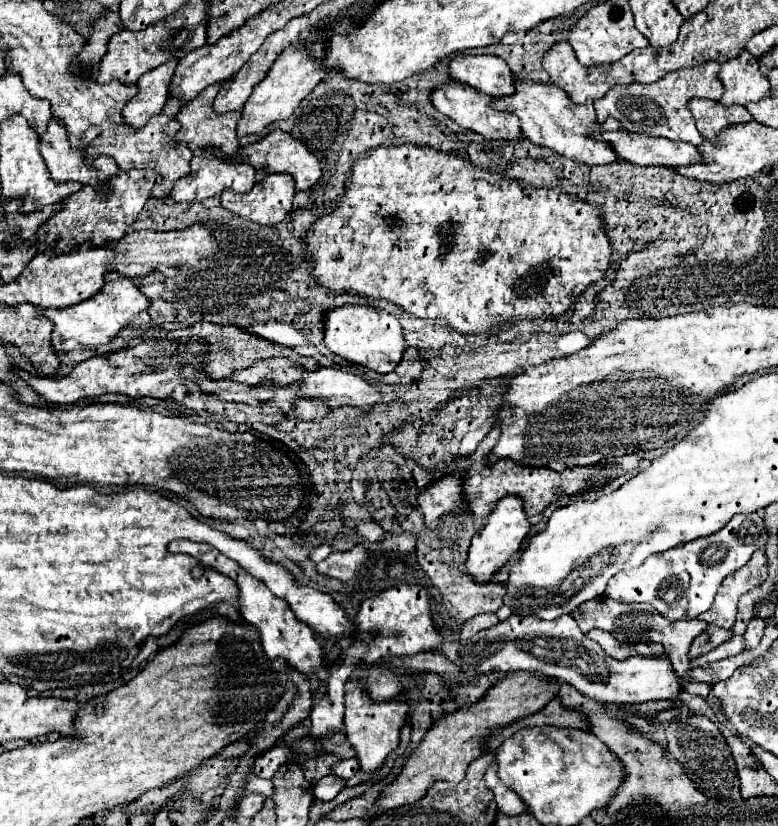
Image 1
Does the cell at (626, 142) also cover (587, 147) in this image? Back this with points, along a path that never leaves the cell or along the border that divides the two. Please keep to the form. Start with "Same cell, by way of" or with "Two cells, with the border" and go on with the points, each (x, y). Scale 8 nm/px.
Two cells, with the border (602, 131), (596, 137), (602, 141), (607, 141), (620, 159)

